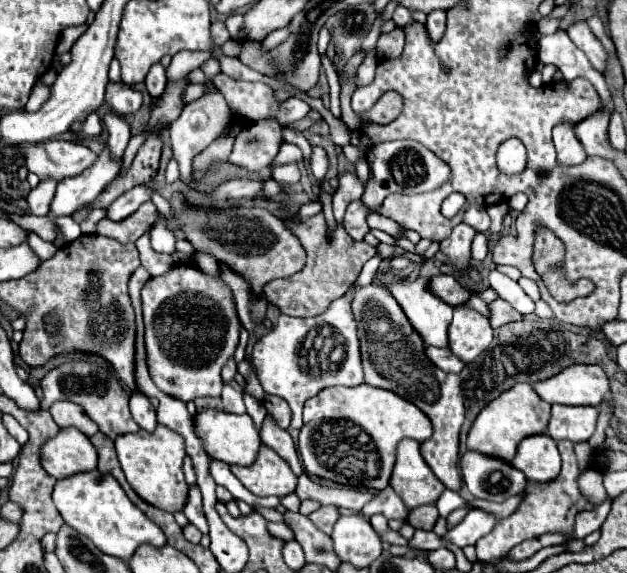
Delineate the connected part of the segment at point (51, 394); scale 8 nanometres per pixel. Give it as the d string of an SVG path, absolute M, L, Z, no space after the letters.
M89 359L89 361L65 361L59 369L53 369L41 381L43 399L41 409L49 409L55 401L71 401L83 407L83 411L97 423L99 431L109 439L125 433L137 433L139 425L133 421L129 413L129 393L123 389L117 375L113 375L109 363L105 359Z

